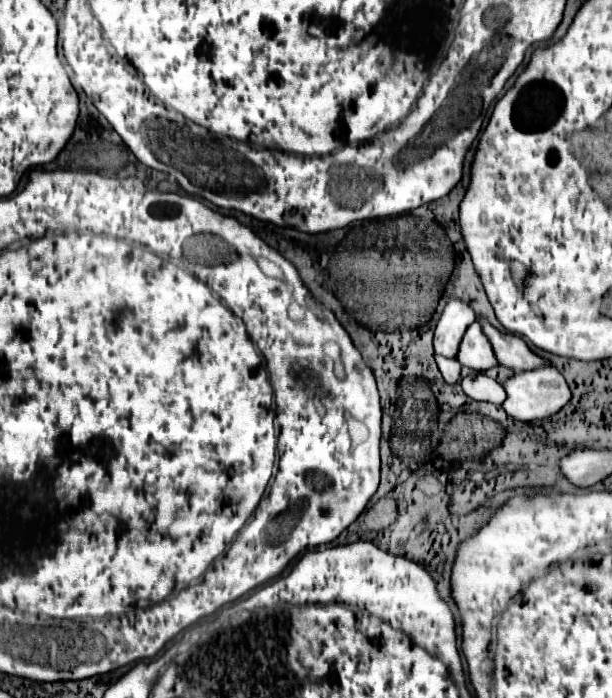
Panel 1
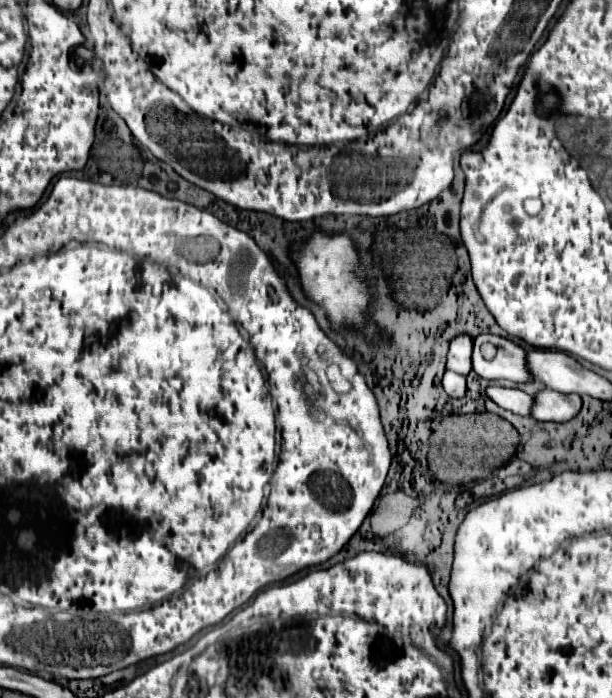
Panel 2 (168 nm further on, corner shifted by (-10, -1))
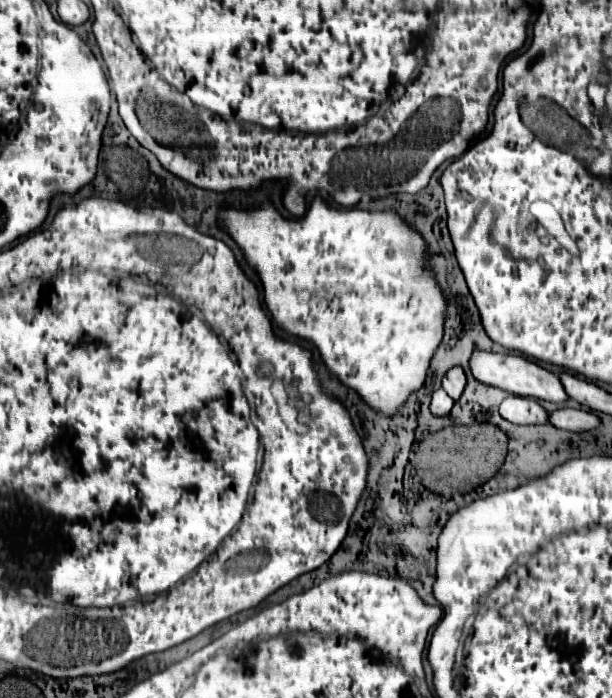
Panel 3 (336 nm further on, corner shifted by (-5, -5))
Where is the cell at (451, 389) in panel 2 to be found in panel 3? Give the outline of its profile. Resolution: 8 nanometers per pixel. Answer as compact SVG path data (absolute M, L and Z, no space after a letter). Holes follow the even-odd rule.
M440 388L440 390L436 390L436 392L432 394L432 404L430 404L432 414L436 414L436 416L450 414L452 406L454 406L454 400L450 400L450 396L448 396L442 388Z

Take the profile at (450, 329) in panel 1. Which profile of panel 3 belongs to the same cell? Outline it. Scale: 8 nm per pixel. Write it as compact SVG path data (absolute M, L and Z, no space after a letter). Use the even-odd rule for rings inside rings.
M452 366L444 378L442 378L442 388L450 394L450 398L458 400L462 396L462 390L466 386L466 374L462 366Z

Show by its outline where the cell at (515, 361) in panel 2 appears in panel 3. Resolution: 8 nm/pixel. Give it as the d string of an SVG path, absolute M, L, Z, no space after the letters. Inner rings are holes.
M476 350L470 356L470 370L472 370L472 376L478 382L482 382L486 386L506 390L506 392L516 394L516 396L548 400L548 402L554 402L554 404L560 404L560 402L568 400L568 396L566 396L566 392L562 388L562 382L554 372L550 372L550 370L538 366L536 362L526 360L524 356L518 356L518 354L498 354L498 352Z

